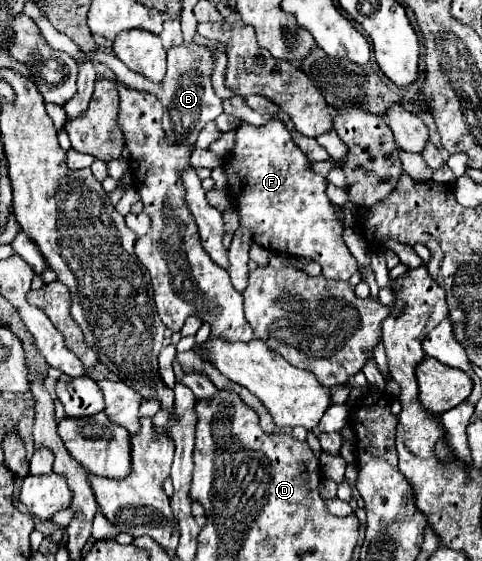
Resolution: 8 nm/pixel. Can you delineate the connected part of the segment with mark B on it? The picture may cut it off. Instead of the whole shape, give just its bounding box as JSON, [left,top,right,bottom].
[97,43,223,145]

